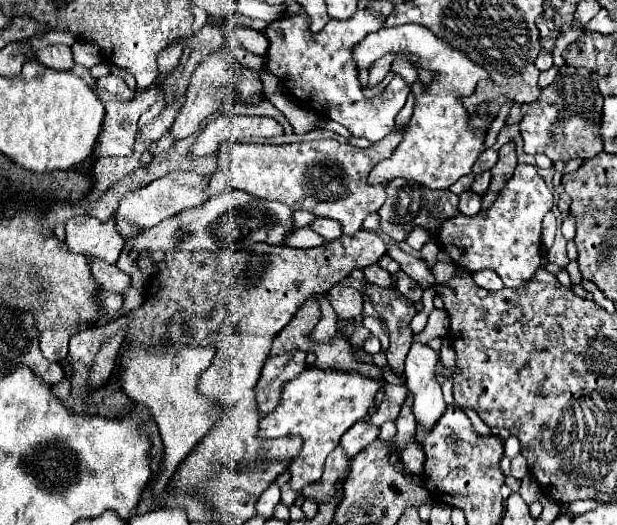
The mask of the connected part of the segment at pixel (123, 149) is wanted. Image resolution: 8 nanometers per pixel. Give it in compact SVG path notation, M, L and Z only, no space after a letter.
M158 86L138 92L128 102L112 102L106 108L106 118L102 124L102 134L94 156L130 156L134 152L134 136L138 118L160 98L162 90Z

